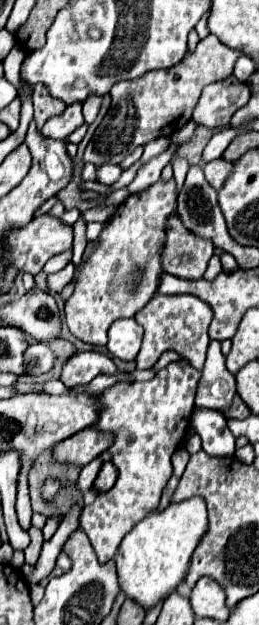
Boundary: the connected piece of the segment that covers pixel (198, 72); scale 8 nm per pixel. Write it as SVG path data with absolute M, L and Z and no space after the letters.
M207 35L197 43L197 49L175 67L151 71L143 79L115 83L115 87L109 91L111 107L85 149L85 161L93 165L117 165L137 147L157 137L173 135L183 125L183 121L187 123L191 119L191 111L195 109L203 87L231 75L239 57L241 55L235 55L229 47L223 47L215 35Z

